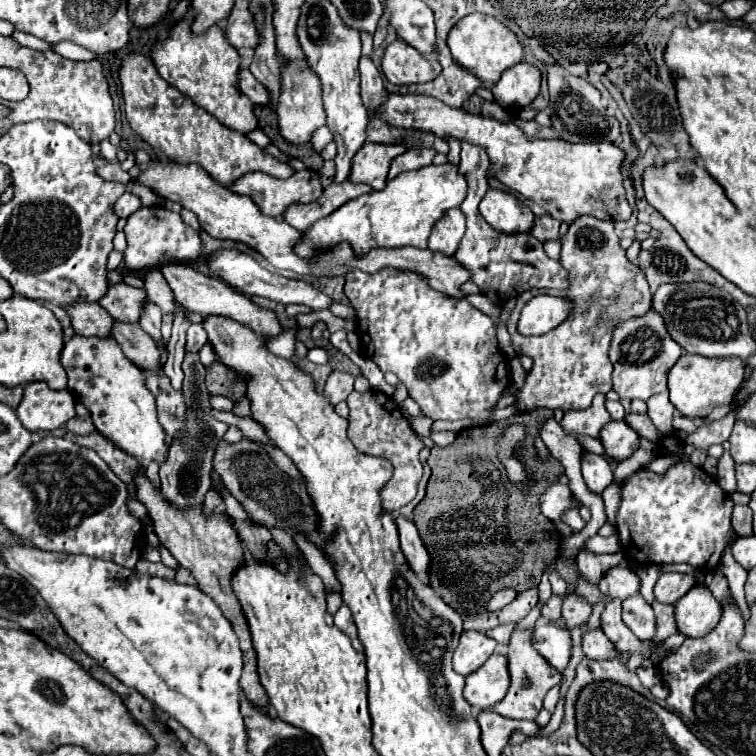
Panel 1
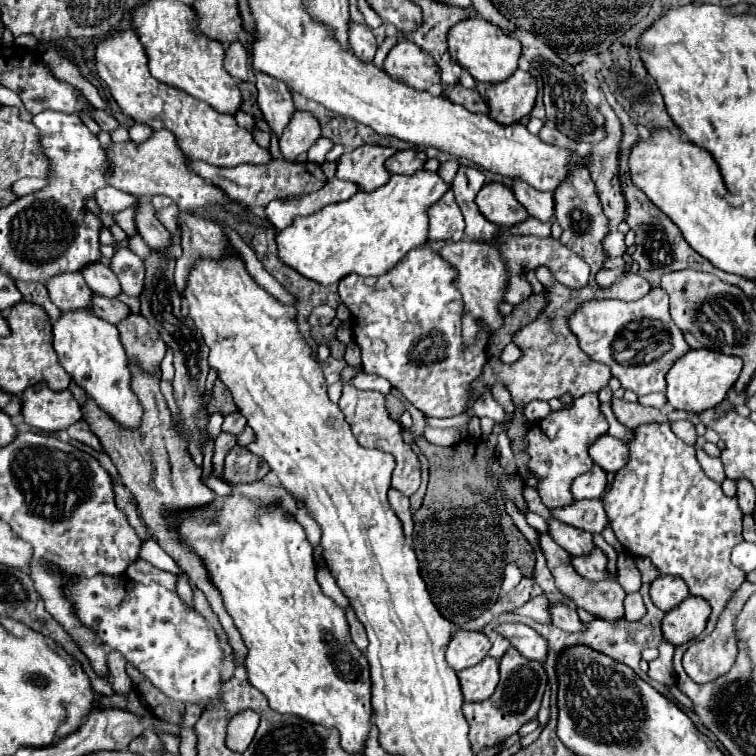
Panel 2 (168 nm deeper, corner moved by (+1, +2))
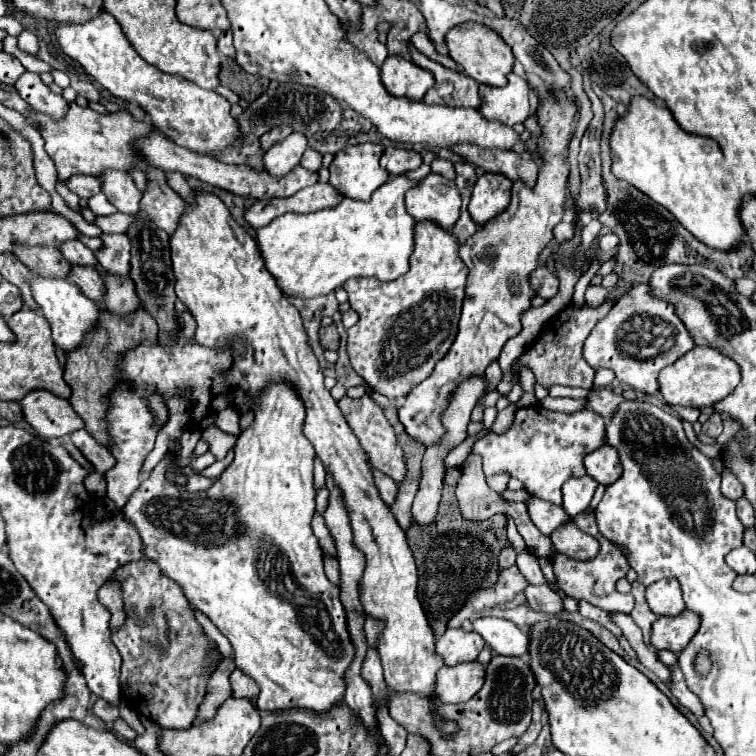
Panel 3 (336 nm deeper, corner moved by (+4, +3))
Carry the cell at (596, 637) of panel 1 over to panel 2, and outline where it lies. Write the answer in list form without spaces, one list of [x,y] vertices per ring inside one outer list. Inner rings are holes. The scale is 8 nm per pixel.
[[[551,603],[551,623],[565,629],[565,631],[579,631],[583,629],[583,623],[579,621],[575,609],[569,609],[567,605],[563,603]]]

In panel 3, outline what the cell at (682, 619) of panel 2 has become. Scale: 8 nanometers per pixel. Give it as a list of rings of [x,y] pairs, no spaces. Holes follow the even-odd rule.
[[[682,610],[678,616],[660,616],[652,624],[652,646],[662,650],[672,650],[678,654],[682,648],[686,648],[688,640],[694,636],[694,632],[700,628],[700,616],[692,610]]]

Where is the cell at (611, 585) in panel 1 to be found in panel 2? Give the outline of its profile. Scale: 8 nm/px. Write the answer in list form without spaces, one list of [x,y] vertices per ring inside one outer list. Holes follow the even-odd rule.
[[[595,547],[595,553],[587,553],[571,559],[571,565],[575,567],[575,571],[589,581],[611,579],[611,575],[605,569],[605,563],[607,563],[607,555],[597,547]]]

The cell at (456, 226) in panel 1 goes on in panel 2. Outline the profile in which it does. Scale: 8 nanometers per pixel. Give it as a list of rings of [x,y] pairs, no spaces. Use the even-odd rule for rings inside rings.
[[[451,189],[437,201],[437,205],[431,205],[429,209],[429,239],[431,241],[461,241],[465,221],[459,213],[459,207],[455,205]]]

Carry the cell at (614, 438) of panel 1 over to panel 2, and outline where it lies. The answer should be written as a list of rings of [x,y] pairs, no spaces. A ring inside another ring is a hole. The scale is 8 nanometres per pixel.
[[[603,435],[599,437],[591,449],[591,459],[595,465],[599,465],[601,469],[605,469],[607,473],[617,473],[629,459],[629,447],[625,441],[615,439],[611,435]]]

